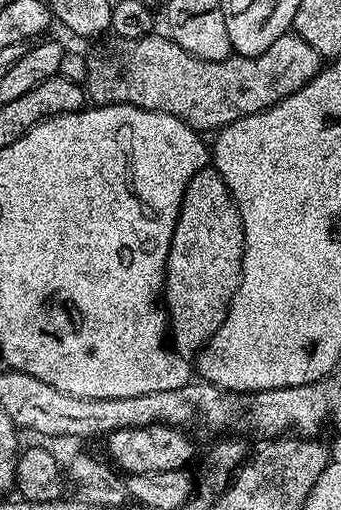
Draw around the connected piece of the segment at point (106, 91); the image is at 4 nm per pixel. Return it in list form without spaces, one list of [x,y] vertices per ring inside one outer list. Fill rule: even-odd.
[[[295,31],[283,33],[281,37],[274,39],[274,43],[270,43],[270,47],[262,51],[262,55],[257,57],[233,55],[221,61],[198,59],[182,51],[182,47],[178,47],[178,43],[174,43],[171,37],[156,36],[134,39],[113,36],[112,41],[104,41],[86,53],[88,63],[86,97],[93,106],[133,105],[139,109],[174,115],[182,119],[182,123],[197,131],[205,131],[204,129],[219,131],[238,119],[260,113],[263,109],[274,107],[282,99],[294,95],[302,87],[306,87],[306,83],[310,83],[310,79],[314,79],[322,68],[322,58],[318,55],[318,51],[314,51],[314,47],[310,47],[306,39],[299,37]]]

